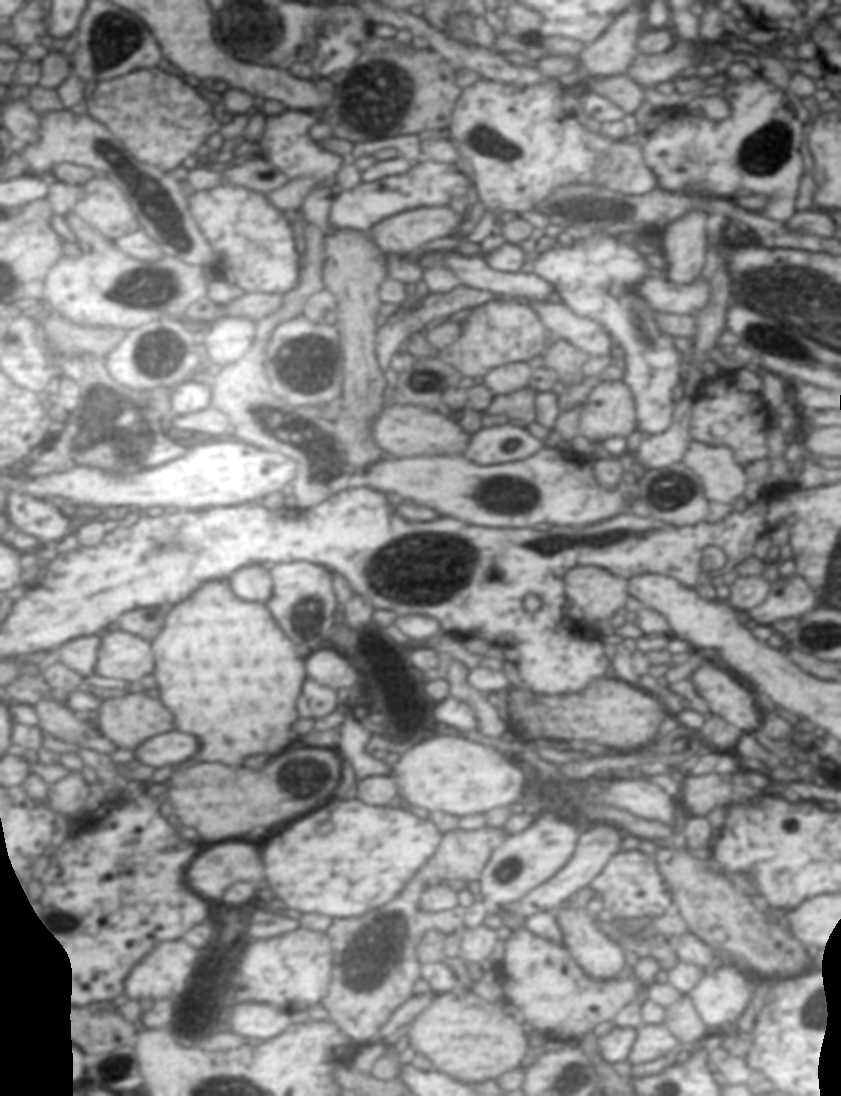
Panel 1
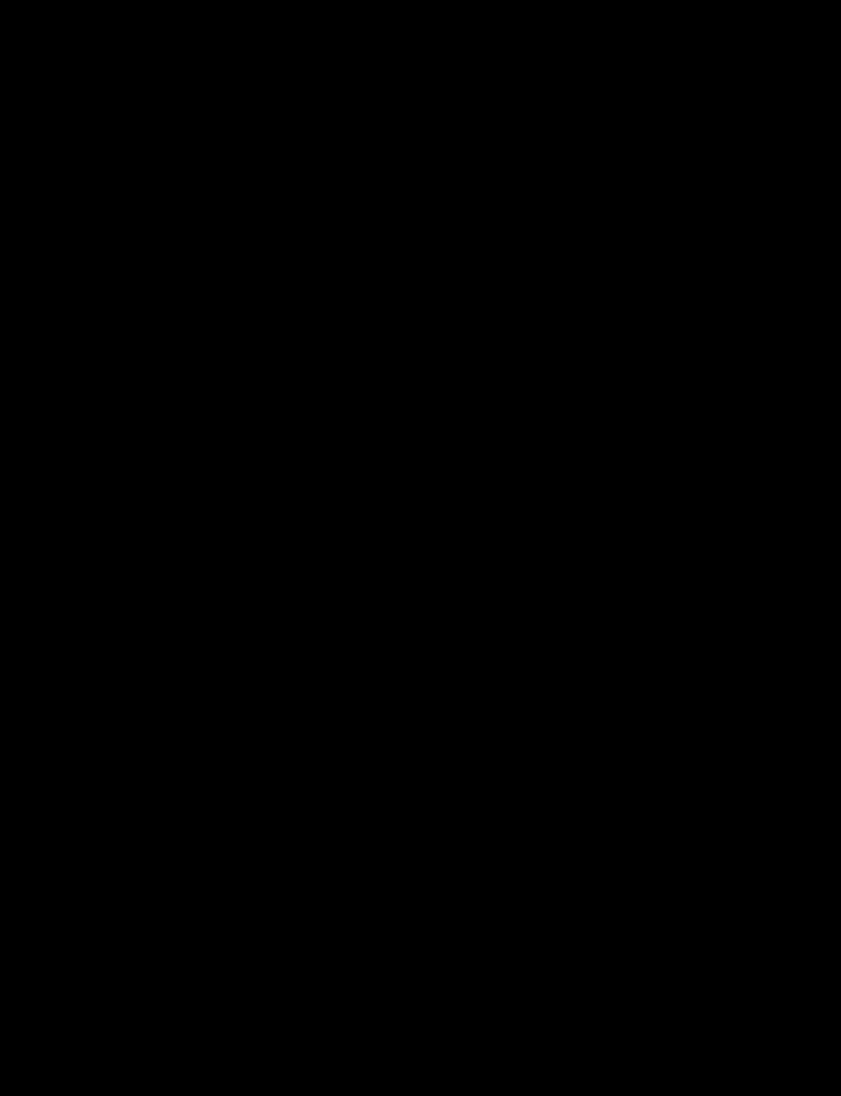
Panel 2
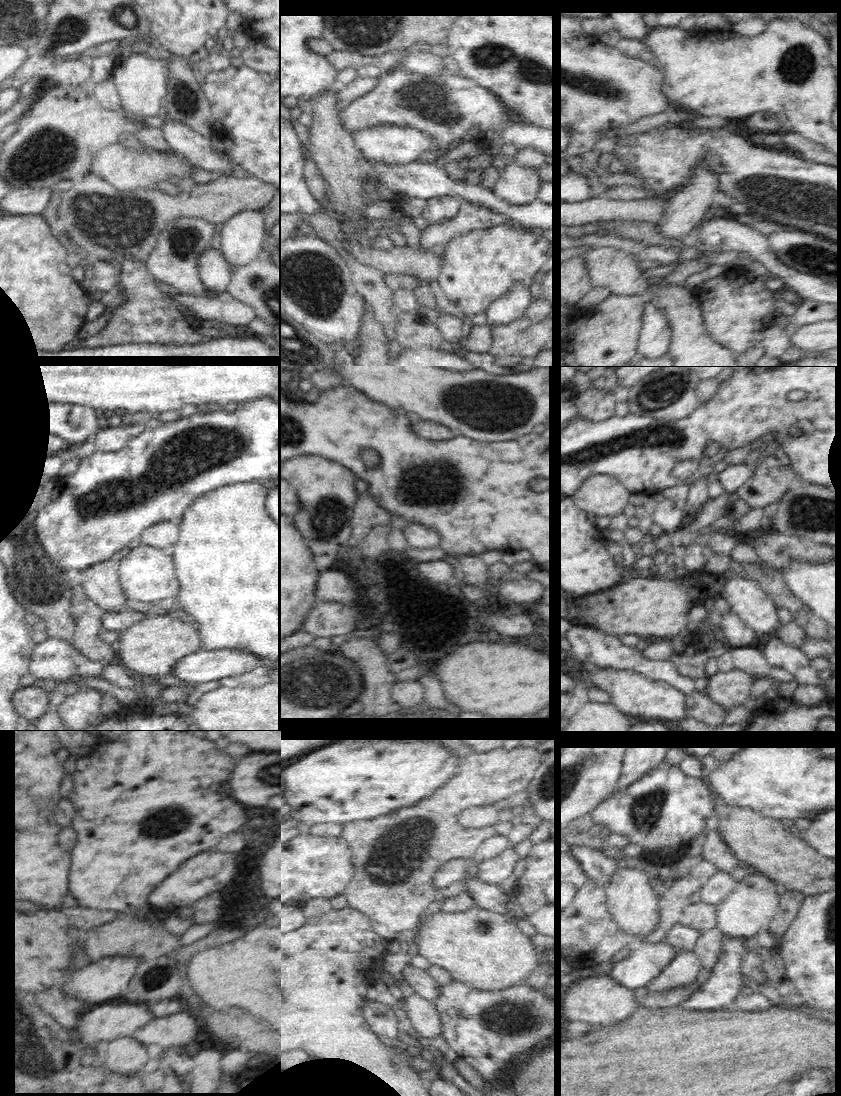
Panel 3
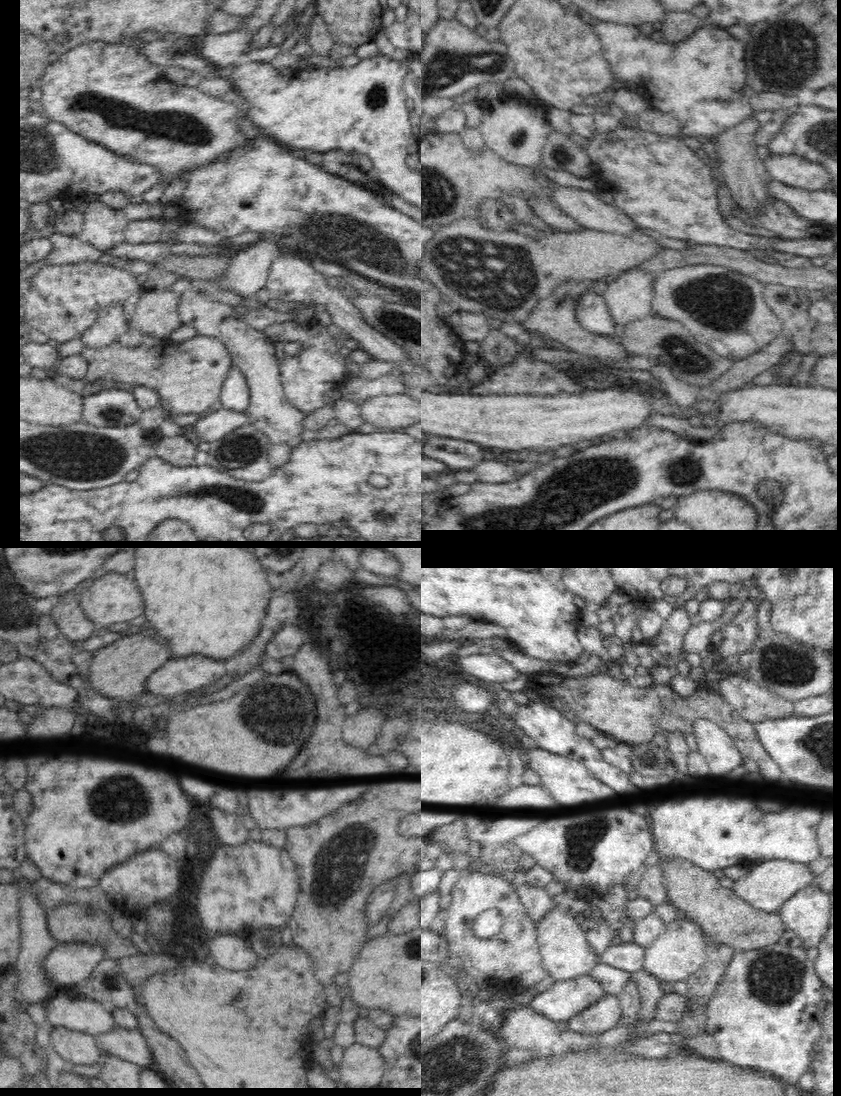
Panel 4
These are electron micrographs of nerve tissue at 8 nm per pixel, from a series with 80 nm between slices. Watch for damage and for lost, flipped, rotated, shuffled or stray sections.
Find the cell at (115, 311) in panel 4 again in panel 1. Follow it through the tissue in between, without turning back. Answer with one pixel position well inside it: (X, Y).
(511, 377)

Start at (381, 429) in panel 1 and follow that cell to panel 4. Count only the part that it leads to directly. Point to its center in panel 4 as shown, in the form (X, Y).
(38, 402)

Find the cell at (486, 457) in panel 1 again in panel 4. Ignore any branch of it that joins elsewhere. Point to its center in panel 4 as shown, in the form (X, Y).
(113, 408)

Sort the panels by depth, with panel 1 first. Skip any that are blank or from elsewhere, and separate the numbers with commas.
1, 3, 4

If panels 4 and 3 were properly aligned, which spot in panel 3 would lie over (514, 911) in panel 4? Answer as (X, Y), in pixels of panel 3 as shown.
(583, 884)

